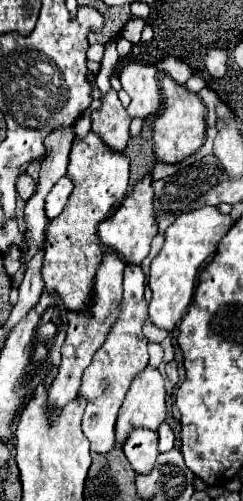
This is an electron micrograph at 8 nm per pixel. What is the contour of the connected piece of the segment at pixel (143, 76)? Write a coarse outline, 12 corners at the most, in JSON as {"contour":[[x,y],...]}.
{"contour":[[128,63],[118,71],[132,97],[130,117],[158,113],[162,93],[154,65]]}

